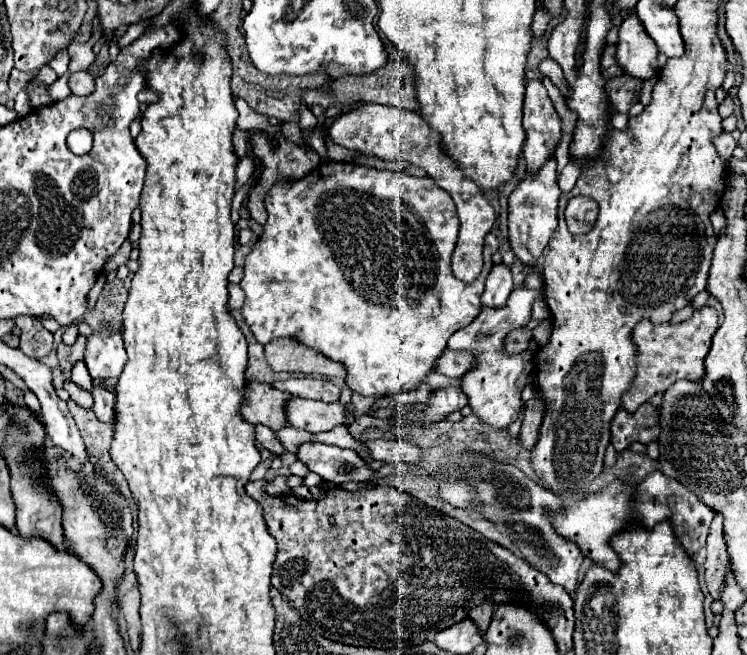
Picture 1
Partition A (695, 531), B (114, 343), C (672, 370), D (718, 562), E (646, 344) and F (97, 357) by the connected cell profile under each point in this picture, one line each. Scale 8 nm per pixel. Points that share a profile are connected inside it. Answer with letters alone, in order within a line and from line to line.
A
B F
C E
D

